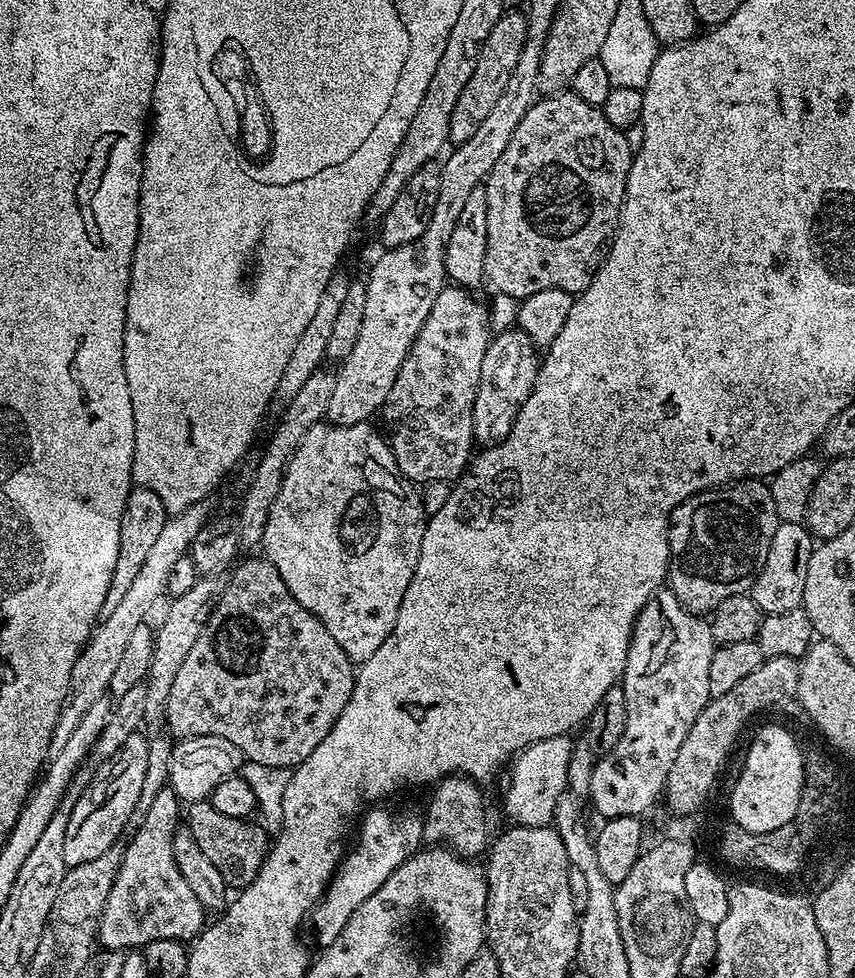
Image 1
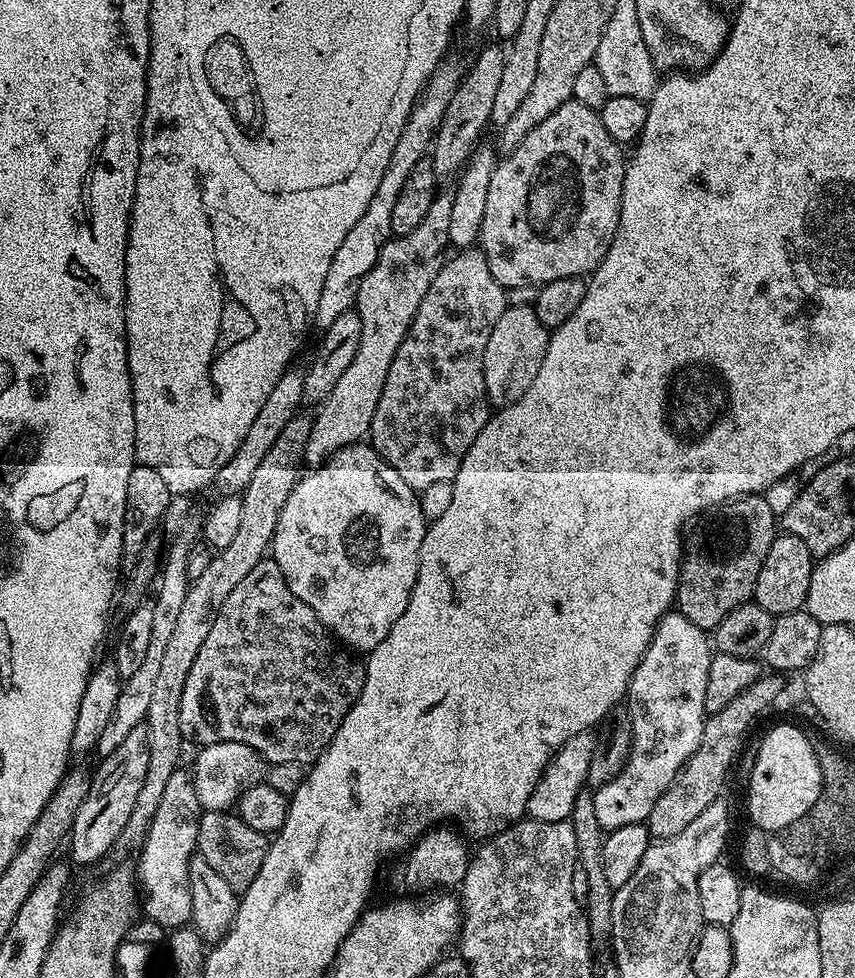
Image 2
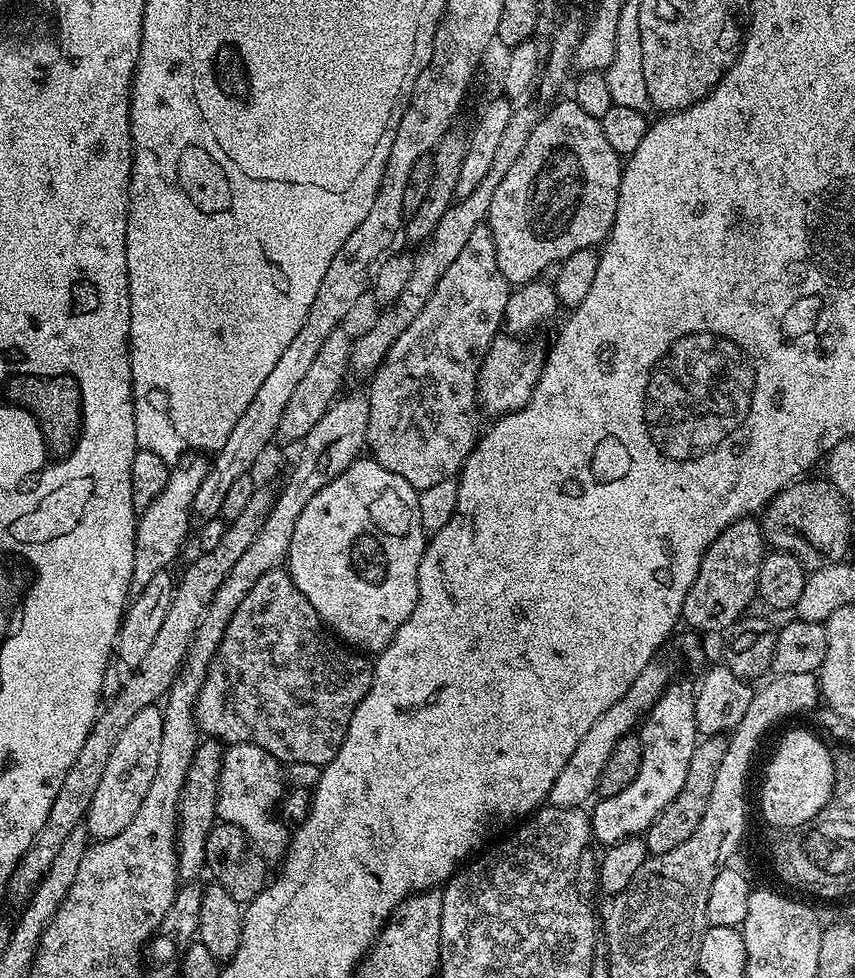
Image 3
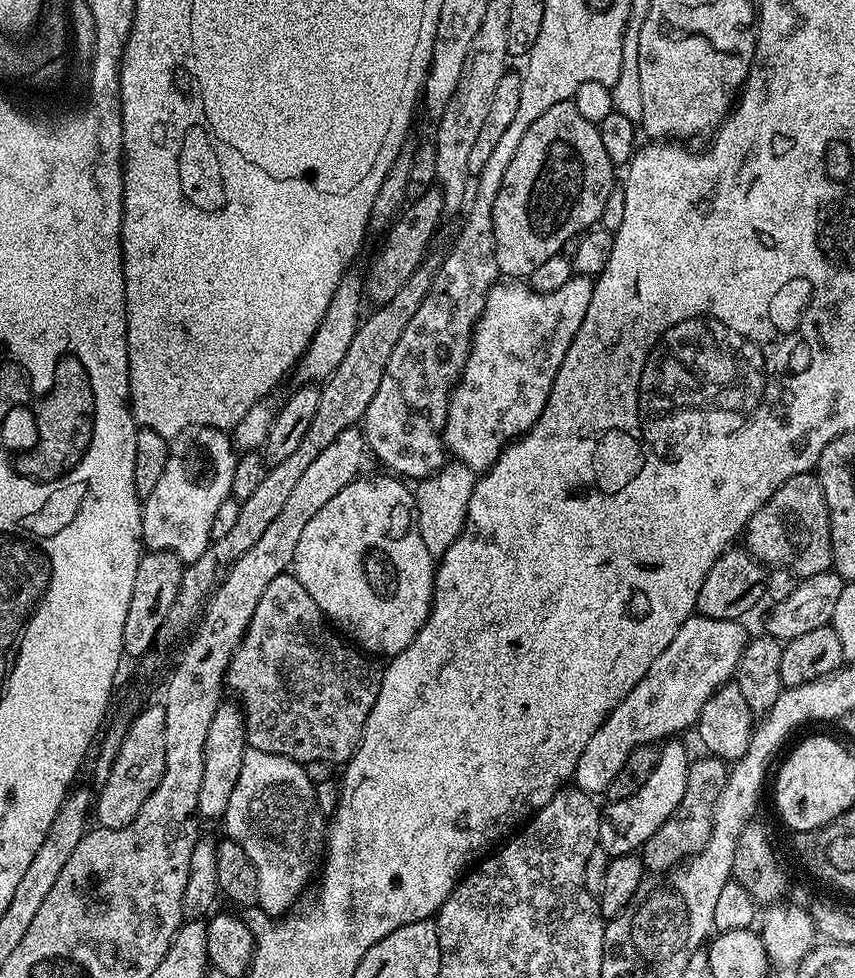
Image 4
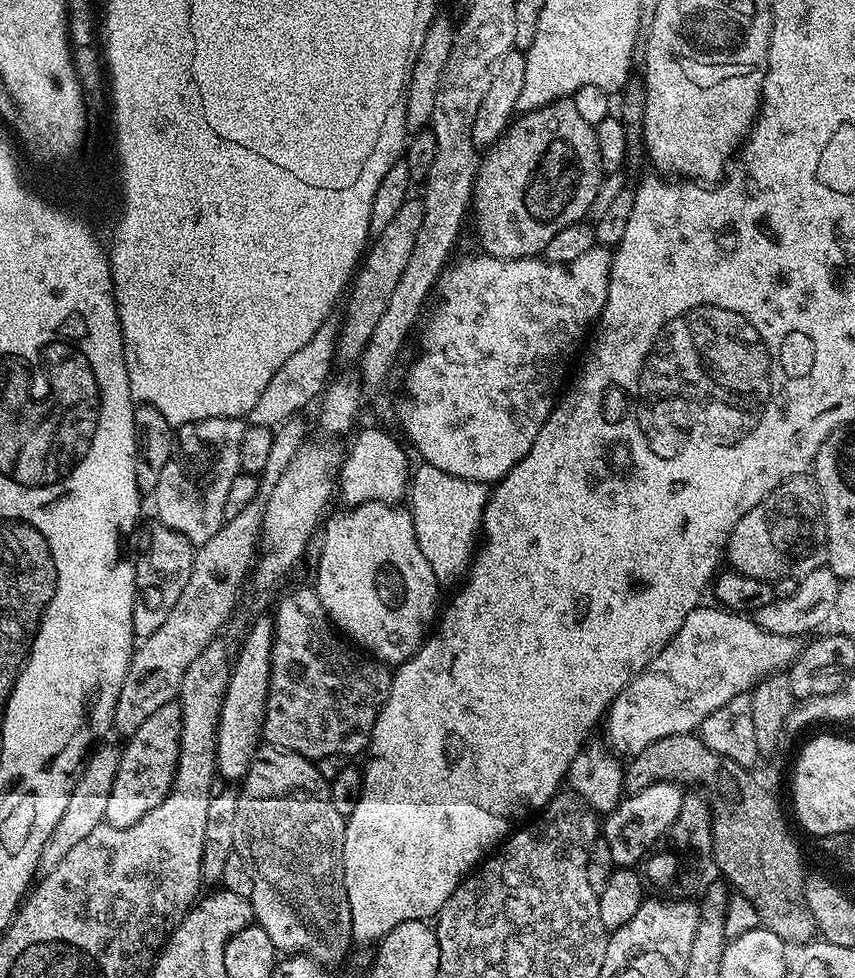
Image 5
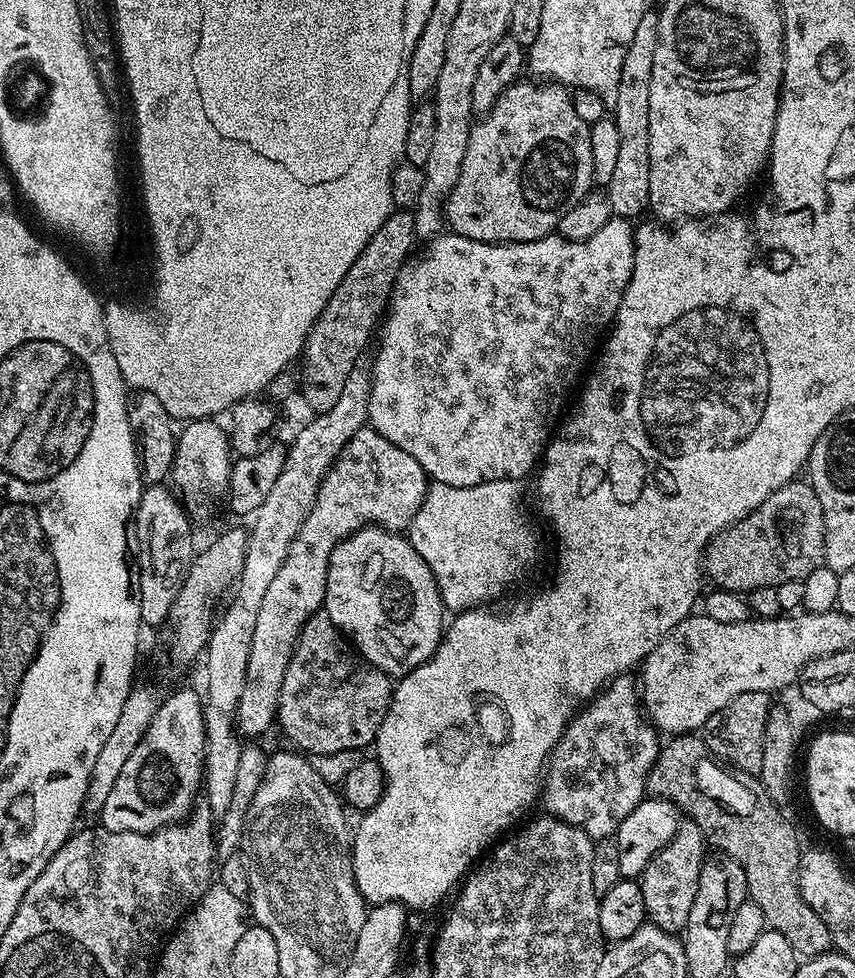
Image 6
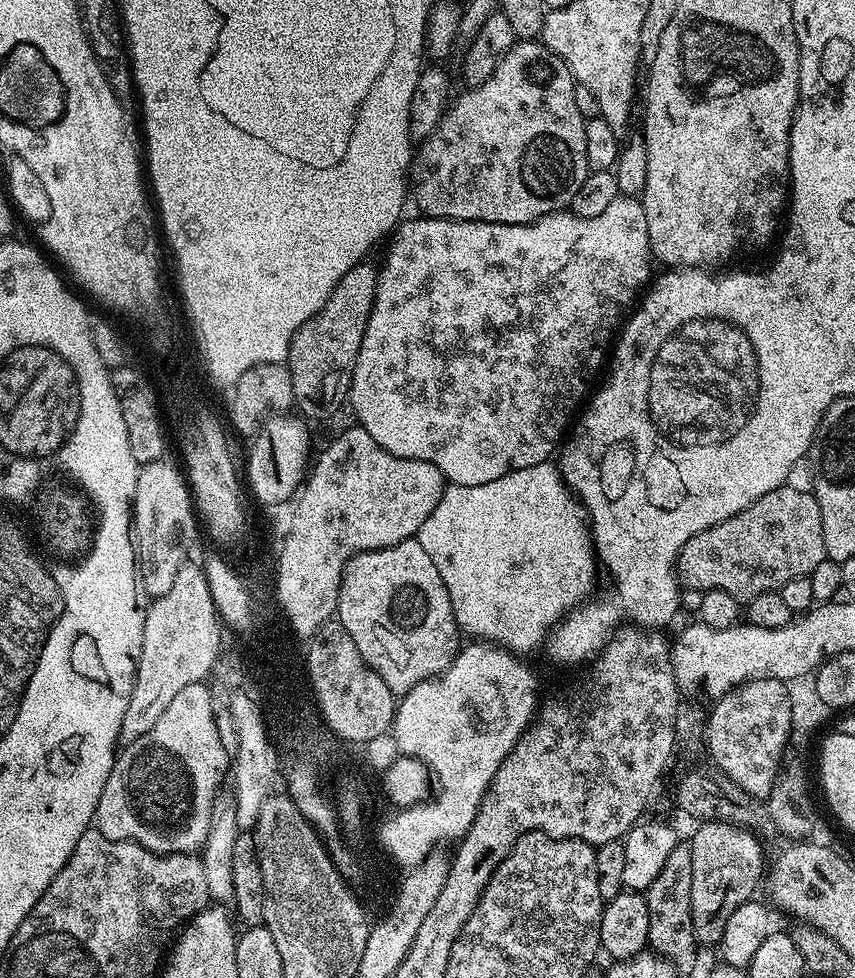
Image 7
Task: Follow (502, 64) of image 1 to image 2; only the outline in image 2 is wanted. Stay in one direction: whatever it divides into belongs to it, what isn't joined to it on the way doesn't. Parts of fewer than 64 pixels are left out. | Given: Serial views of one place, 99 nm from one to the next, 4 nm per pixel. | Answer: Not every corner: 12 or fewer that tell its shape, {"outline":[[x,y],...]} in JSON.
{"outline":[[484,48],[432,139],[437,181],[459,177],[481,143],[504,52]]}

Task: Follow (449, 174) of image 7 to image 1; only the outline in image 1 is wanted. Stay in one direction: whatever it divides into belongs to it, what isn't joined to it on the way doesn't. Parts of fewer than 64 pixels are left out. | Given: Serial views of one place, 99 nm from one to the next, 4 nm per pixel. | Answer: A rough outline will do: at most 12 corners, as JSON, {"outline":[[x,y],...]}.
{"outline":[[537,99],[489,170],[484,275],[585,292],[634,155],[603,107]]}

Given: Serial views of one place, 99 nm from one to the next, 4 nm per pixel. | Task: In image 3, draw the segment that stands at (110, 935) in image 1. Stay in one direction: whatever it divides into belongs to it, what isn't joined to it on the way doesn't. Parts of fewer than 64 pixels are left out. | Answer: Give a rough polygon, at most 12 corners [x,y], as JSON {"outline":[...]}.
{"outline":[[221,741],[194,750],[176,815],[180,880],[205,867],[218,823]]}

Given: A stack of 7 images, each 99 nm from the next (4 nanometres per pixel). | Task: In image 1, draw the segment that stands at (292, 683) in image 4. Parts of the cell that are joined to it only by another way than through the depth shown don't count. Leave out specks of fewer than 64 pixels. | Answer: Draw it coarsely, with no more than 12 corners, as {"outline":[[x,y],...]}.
{"outline":[[267,558],[231,569],[164,719],[297,768],[354,661]]}

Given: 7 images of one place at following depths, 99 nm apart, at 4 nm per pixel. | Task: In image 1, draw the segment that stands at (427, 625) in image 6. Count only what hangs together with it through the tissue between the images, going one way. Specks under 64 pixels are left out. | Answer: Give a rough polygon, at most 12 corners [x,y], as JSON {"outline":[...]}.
{"outline":[[306,430],[263,555],[354,662],[426,523],[387,439]]}

